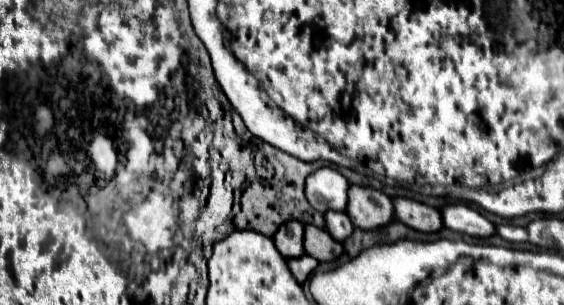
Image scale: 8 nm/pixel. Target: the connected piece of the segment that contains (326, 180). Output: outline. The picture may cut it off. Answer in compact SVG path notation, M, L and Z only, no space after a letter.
M320 167L306 179L306 199L308 203L320 211L344 211L346 209L346 191L348 181L330 167Z

